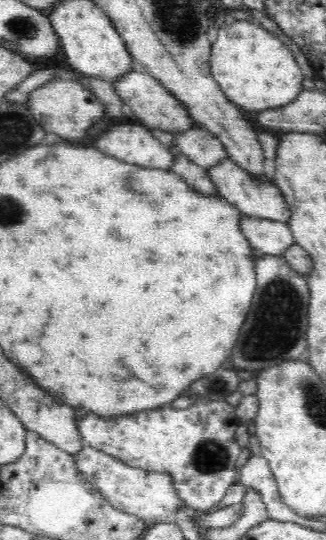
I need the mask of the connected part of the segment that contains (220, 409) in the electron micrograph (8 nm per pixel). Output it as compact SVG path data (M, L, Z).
M225 400L197 401L186 409L143 411L137 415L119 417L117 421L113 421L111 417L88 412L77 422L77 431L81 434L84 443L121 460L125 465L149 472L169 474L173 489L177 490L177 498L181 498L188 509L205 511L211 507L217 507L221 499L227 495L228 487L237 481L235 461L237 461L242 447L235 440L235 429L238 421L234 412L235 408Z

